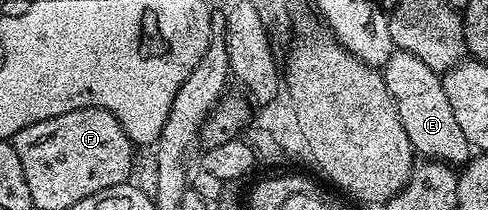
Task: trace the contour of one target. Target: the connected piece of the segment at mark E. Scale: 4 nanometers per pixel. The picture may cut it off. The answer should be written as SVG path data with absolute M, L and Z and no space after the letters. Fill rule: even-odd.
M400 50L393 51L391 58L383 65L383 75L414 153L450 166L466 165L471 159L471 147L451 110L442 77L431 70L431 66L415 58L415 54Z

